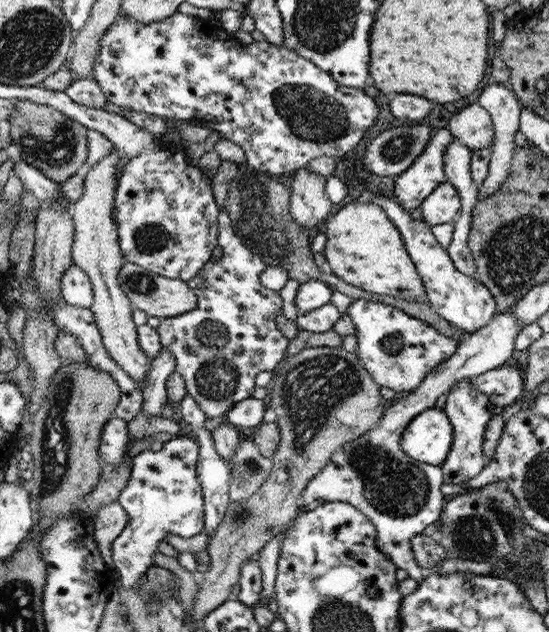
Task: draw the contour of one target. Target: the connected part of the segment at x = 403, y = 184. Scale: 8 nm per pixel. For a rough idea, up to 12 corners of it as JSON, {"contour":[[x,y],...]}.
{"contour":[[436,130],[422,155],[395,177],[393,199],[417,217],[432,190],[447,181],[452,138]]}

